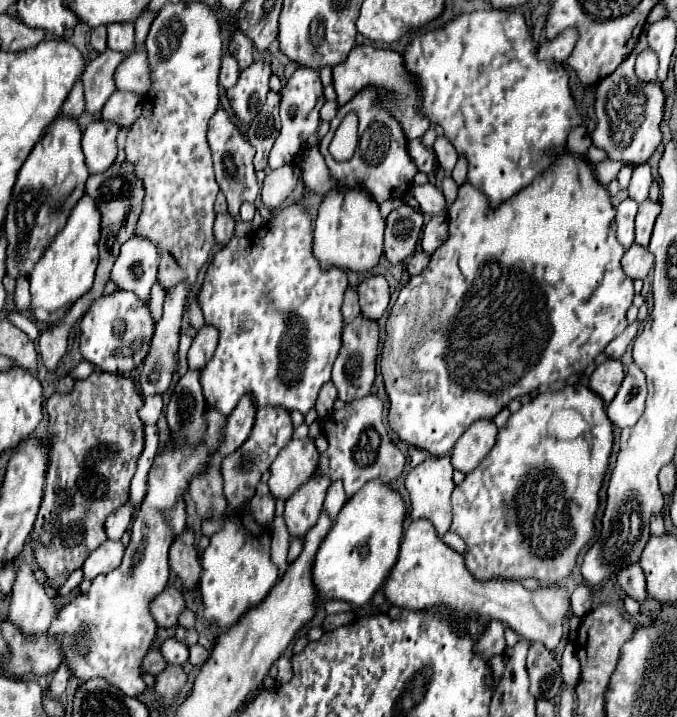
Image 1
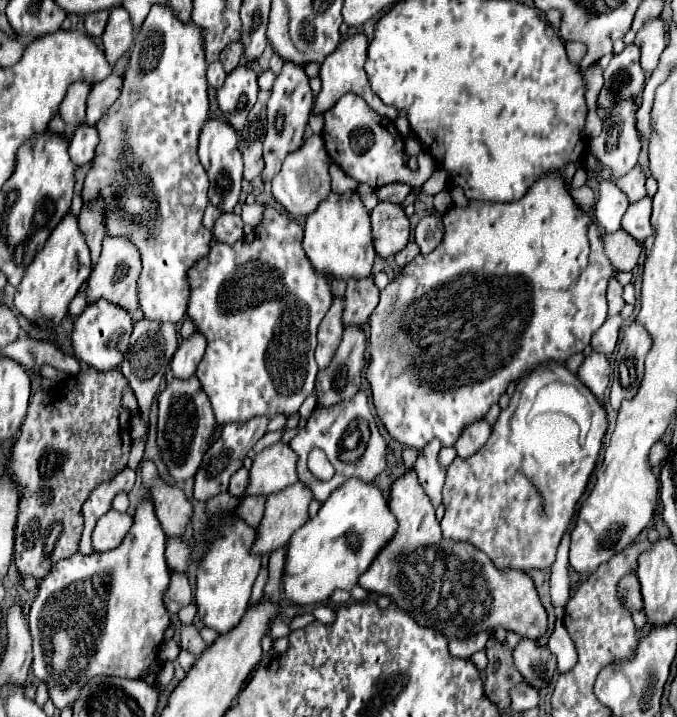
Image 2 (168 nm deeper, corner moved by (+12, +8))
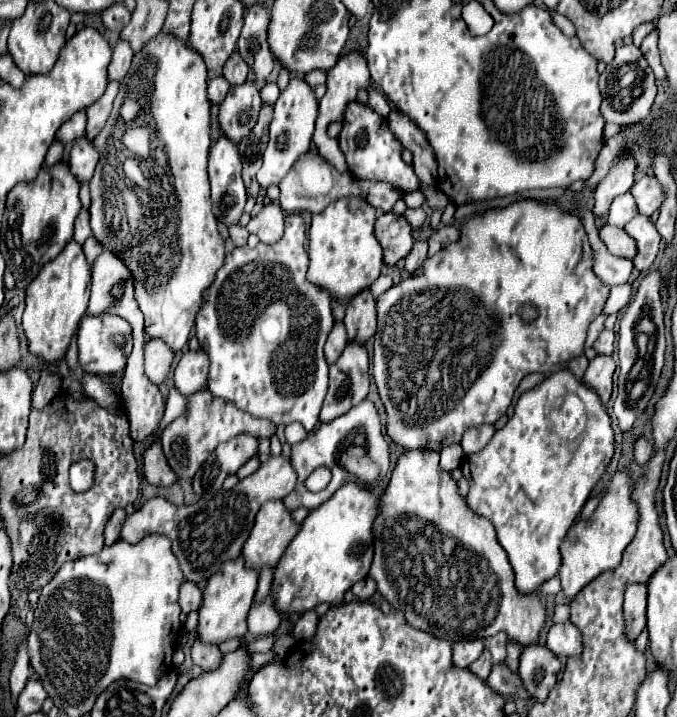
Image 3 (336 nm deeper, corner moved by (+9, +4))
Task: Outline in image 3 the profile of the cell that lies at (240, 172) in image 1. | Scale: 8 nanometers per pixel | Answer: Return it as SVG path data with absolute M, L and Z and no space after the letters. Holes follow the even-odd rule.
M225 134L211 146L209 152L209 184L215 216L227 226L239 222L245 208L241 158L237 144Z

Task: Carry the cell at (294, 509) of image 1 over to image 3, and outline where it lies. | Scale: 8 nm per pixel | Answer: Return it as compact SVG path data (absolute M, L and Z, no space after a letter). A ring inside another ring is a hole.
M283 500L261 506L255 526L243 546L247 566L257 570L263 566L275 566L297 532L299 524L291 518L291 510L287 510Z

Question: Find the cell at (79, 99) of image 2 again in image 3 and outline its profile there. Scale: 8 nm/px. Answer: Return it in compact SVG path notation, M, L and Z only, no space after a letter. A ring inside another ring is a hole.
M79 110L79 112L75 112L67 122L63 122L63 126L59 128L57 140L61 140L63 144L73 142L73 140L77 140L77 138L85 136L85 126L87 126L85 110Z

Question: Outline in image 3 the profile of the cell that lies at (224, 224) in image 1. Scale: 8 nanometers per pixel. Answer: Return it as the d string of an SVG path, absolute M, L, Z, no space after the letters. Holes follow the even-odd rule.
M231 224L229 226L229 238L231 238L231 242L235 246L245 246L247 244L247 236L249 236L249 232L247 232L245 226L241 226L241 224Z

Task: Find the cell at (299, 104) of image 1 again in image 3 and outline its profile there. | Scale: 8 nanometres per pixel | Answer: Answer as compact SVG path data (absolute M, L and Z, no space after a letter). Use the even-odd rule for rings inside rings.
M291 76L289 86L279 94L279 98L275 102L269 144L263 154L263 166L257 174L257 182L261 184L261 188L279 184L285 178L285 174L289 172L289 168L295 164L295 160L309 150L315 120L317 120L317 98L315 98L313 88L303 78Z

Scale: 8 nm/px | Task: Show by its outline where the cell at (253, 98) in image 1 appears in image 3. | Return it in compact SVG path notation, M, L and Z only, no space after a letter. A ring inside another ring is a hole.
M243 82L243 86L231 86L229 94L219 106L219 124L227 138L239 142L247 136L255 122L261 108L261 96L255 82Z

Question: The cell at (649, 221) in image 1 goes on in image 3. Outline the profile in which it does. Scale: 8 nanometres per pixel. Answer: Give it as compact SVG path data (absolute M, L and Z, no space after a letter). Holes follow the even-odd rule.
M635 216L631 222L625 224L625 232L635 238L637 242L637 256L633 258L633 266L639 270L645 270L653 264L657 252L659 252L659 244L661 244L661 236L655 228L655 222L649 216Z

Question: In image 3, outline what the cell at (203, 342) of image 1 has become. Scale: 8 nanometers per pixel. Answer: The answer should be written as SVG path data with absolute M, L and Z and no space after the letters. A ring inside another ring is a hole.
M189 350L181 356L175 368L175 386L183 396L193 394L207 386L207 372L209 372L209 358L205 350Z

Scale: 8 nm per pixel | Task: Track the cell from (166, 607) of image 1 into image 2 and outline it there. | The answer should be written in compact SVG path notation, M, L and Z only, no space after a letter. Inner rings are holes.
M172 572L172 580L170 580L170 586L164 594L164 602L166 602L166 608L172 616L176 616L180 608L184 608L192 602L192 588L190 588L186 574Z

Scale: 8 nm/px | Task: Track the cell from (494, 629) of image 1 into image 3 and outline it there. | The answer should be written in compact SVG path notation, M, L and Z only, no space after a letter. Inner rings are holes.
M475 640L475 642L455 642L453 644L453 662L459 668L467 668L469 664L473 664L481 652L483 652L483 640Z

